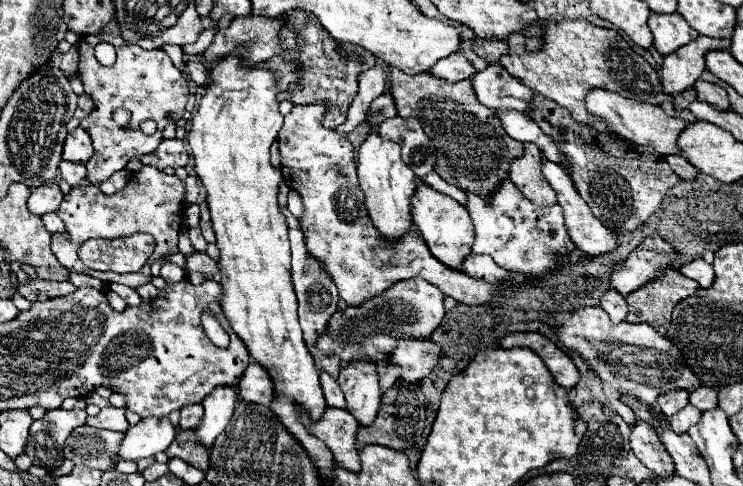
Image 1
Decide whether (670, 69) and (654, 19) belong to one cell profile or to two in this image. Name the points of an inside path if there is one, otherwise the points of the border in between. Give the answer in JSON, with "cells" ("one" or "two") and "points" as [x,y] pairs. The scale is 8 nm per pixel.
{"cells":"two","points":[[664,57],[672,54],[681,46],[686,46],[691,40],[695,40],[700,35]]}

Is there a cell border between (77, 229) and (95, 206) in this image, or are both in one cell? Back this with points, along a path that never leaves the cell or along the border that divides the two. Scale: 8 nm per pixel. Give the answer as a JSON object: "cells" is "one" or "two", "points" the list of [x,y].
{"cells":"one","points":[[92,222]]}

